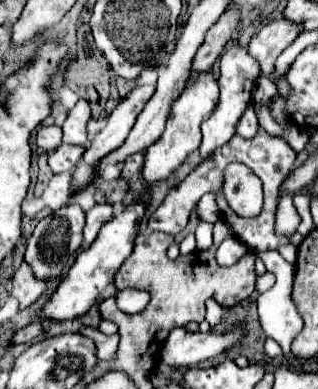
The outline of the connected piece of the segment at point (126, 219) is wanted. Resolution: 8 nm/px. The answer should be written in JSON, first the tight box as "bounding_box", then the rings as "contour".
{"bounding_box":[37,201,151,321],"contour":[[[135,201],[135,203],[127,205],[127,209],[119,215],[115,215],[113,219],[111,219],[111,211],[113,211],[113,207],[109,203],[97,203],[93,209],[87,211],[87,223],[85,223],[85,229],[83,229],[83,235],[85,235],[83,247],[89,247],[89,245],[91,247],[77,255],[77,259],[71,265],[71,269],[67,271],[67,275],[61,279],[57,289],[51,293],[47,303],[37,313],[39,319],[49,319],[49,321],[77,319],[77,317],[85,315],[93,305],[101,303],[107,297],[115,297],[118,308],[127,314],[139,313],[147,306],[151,298],[147,291],[134,288],[119,291],[113,283],[113,275],[117,273],[121,263],[133,251],[133,241],[137,237],[139,221],[145,213],[145,201]]]}

